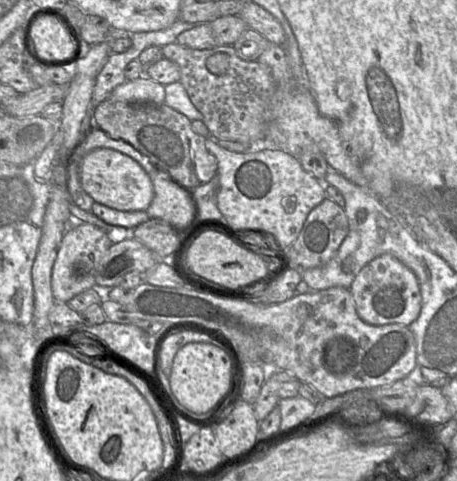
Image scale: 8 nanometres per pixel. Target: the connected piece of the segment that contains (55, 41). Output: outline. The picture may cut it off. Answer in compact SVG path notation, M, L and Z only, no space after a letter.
M42 16L30 31L36 52L46 59L64 59L74 52L74 41L65 25L51 16Z

